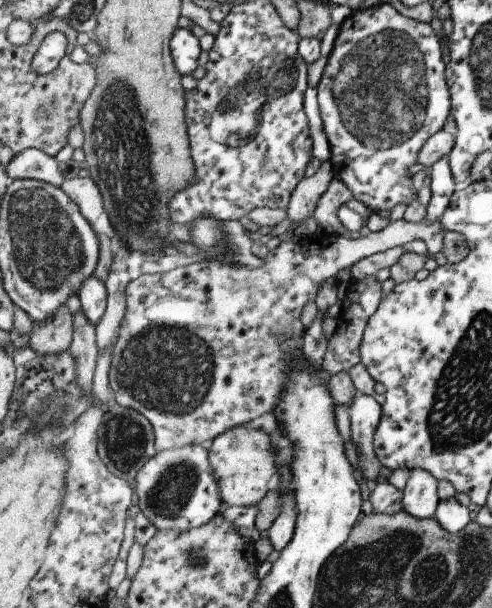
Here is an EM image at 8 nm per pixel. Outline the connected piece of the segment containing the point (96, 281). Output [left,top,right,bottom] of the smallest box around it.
[77,274,107,324]

